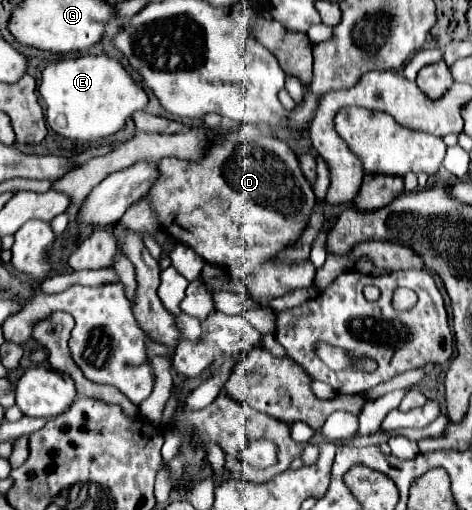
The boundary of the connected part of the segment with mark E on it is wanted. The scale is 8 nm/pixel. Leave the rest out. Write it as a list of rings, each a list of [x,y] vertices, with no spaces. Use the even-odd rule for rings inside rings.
[[[83,55],[47,65],[41,75],[39,95],[45,103],[47,125],[61,137],[83,143],[117,133],[133,113],[143,111],[149,103],[147,91],[137,85],[117,59],[107,55]]]

